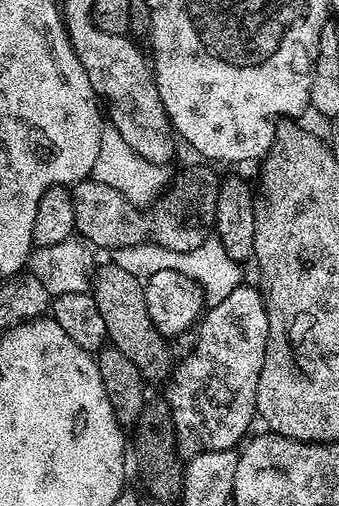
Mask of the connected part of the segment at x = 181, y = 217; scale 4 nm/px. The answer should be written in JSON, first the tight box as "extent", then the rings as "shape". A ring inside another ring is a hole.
{"extent":[72,165,219,252],"shape":[[[201,165],[178,175],[175,183],[156,198],[151,208],[132,204],[120,191],[94,179],[81,181],[72,192],[77,233],[89,245],[111,250],[153,243],[169,252],[193,252],[211,237],[215,229],[215,197],[219,189],[219,181],[211,169],[213,167]],[[198,178],[203,182],[203,191],[198,190]]]}

